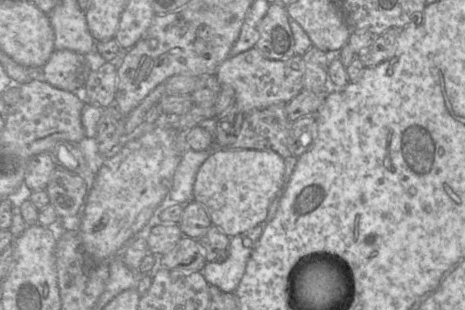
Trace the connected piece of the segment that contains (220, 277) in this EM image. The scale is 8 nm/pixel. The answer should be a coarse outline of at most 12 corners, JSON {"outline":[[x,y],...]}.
{"outline":[[268,223],[233,237],[222,262],[200,271],[209,285],[236,291]]}

